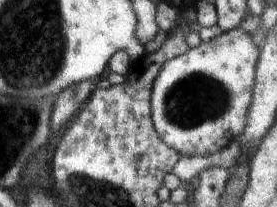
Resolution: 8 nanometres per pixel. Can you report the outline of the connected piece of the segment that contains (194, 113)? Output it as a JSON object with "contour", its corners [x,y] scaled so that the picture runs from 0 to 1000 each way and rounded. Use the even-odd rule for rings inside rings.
{"contour":[[[870,135],[603,290],[549,411],[545,565],[588,691],[661,754],[776,744],[863,671],[910,483],[939,213]]]}

